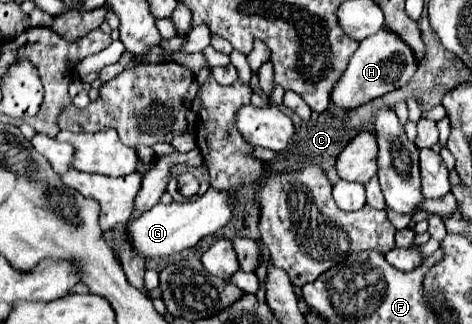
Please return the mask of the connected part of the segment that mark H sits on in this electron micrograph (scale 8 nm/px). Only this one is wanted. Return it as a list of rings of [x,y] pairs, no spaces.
[[[381,29],[375,35],[363,39],[359,43],[357,53],[353,53],[353,59],[349,61],[349,67],[345,69],[345,75],[337,81],[337,87],[333,89],[333,105],[355,109],[371,99],[383,97],[385,93],[391,93],[411,81],[415,75],[419,63],[413,53],[413,49],[393,31]]]

